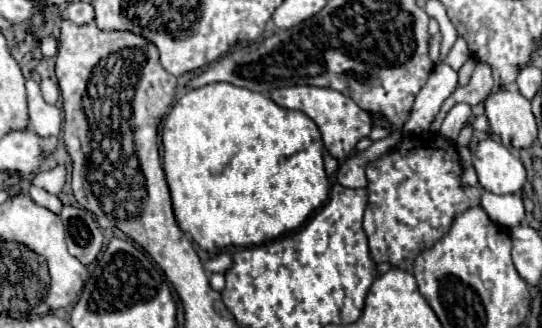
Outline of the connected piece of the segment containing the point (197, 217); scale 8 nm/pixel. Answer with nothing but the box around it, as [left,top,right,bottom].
[162,83,328,251]

